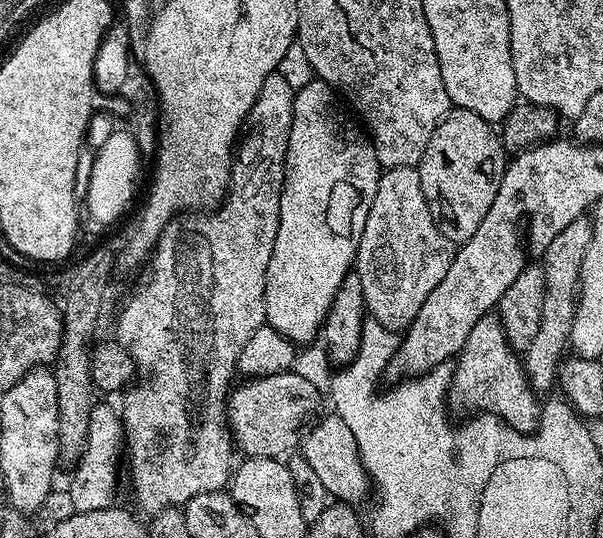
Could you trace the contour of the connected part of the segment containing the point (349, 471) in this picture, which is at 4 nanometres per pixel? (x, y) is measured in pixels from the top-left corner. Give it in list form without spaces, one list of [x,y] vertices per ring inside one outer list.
[[[335,414],[321,415],[314,427],[309,428],[302,436],[302,454],[306,462],[318,473],[322,486],[326,486],[329,497],[333,501],[343,502],[353,506],[359,505],[359,500],[369,499],[370,481],[364,464],[358,454],[358,442],[354,442],[354,434],[342,417]]]

